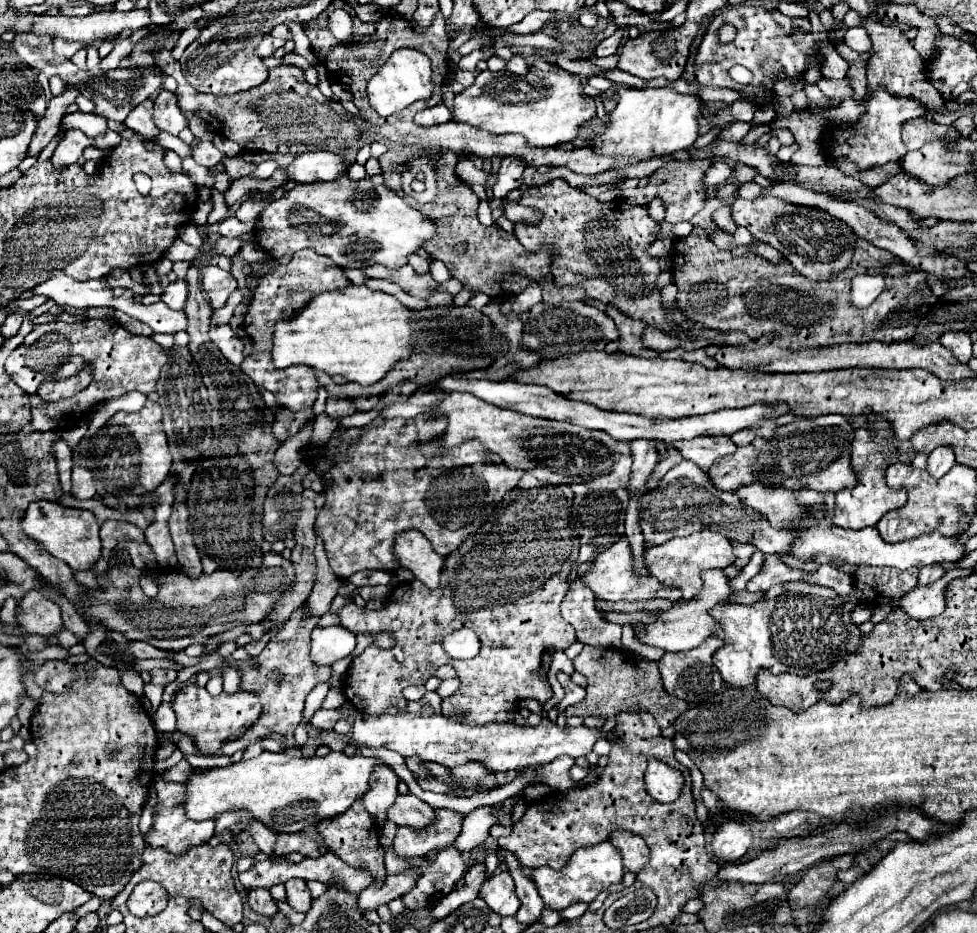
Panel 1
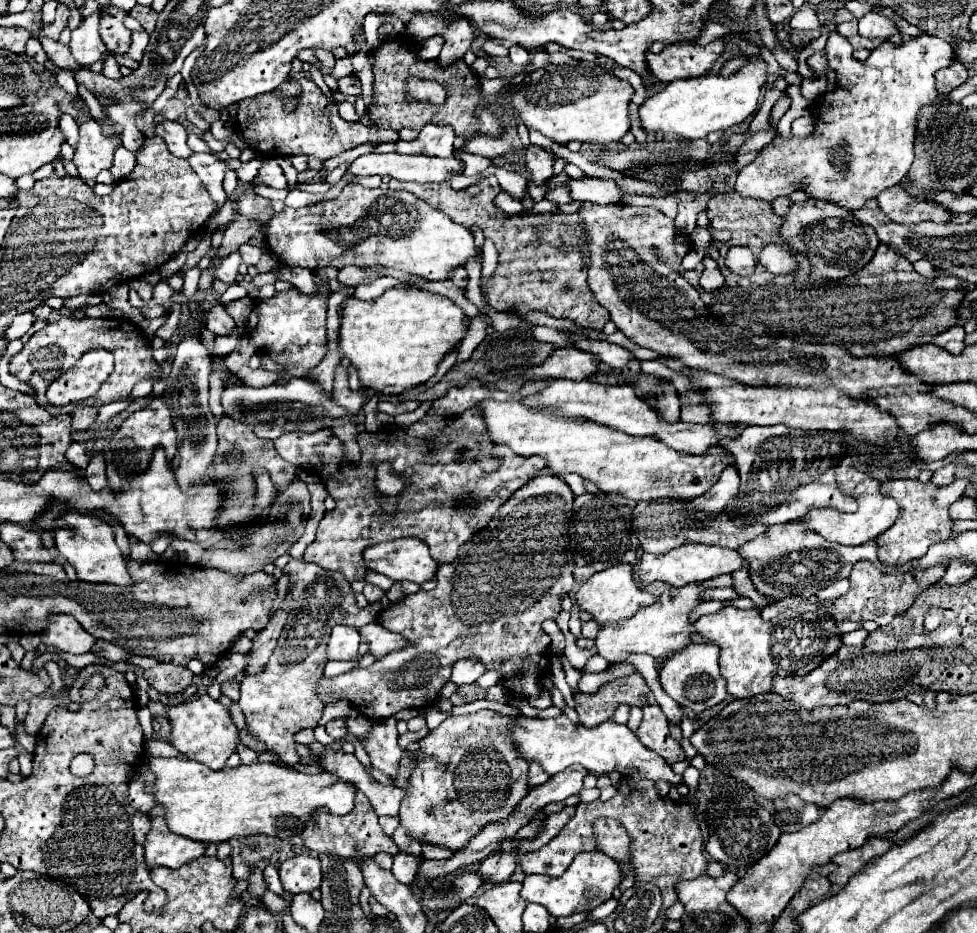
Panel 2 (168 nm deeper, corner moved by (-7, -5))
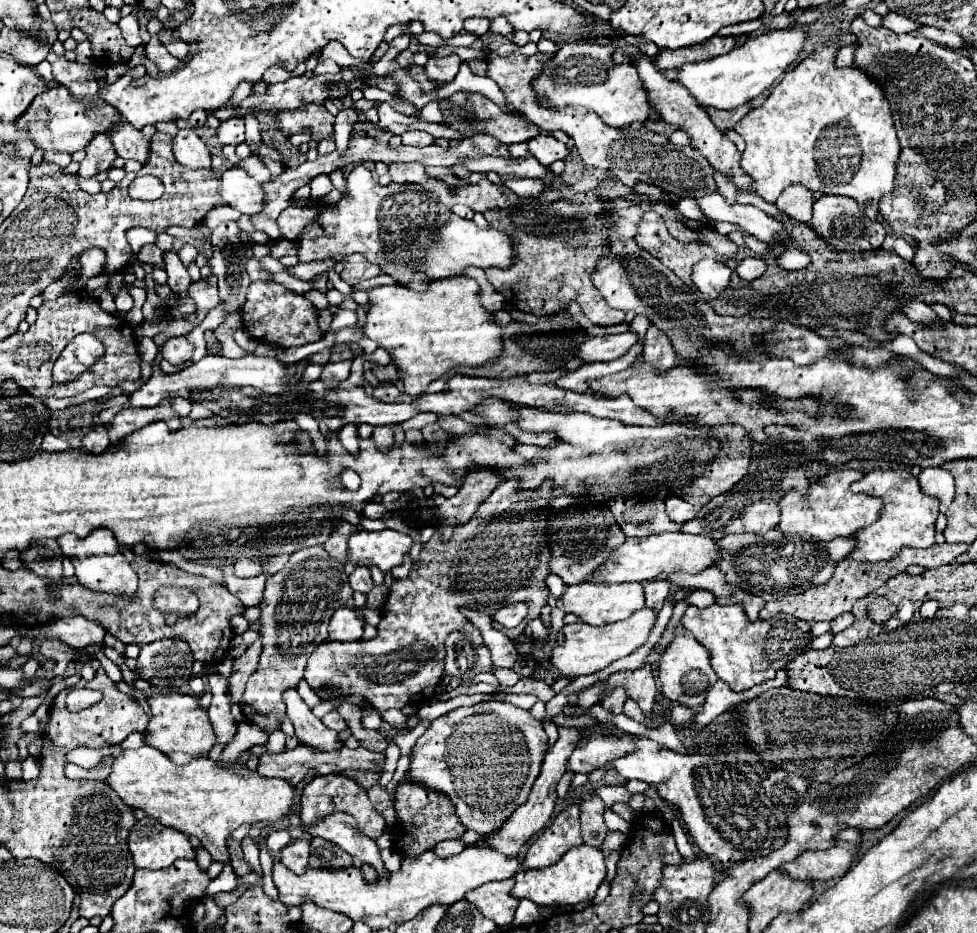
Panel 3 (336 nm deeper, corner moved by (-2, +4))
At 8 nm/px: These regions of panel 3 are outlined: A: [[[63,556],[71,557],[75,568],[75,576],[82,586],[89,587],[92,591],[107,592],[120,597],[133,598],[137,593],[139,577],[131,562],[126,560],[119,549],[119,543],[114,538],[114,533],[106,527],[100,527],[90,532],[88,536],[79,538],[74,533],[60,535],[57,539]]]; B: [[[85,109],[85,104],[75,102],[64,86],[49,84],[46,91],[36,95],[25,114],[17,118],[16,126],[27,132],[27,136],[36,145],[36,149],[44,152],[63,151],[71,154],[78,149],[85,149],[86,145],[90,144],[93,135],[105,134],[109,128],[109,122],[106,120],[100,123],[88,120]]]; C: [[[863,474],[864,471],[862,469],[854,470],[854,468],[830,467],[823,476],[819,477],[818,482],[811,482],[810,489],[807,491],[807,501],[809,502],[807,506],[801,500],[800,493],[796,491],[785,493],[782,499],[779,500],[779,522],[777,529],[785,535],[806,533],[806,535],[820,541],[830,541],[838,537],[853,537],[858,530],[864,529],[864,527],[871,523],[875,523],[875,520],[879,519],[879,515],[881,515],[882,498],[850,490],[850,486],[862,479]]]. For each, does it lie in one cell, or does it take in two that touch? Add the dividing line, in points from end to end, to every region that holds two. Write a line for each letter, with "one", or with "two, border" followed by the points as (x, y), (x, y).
A: one
B: one
C: one

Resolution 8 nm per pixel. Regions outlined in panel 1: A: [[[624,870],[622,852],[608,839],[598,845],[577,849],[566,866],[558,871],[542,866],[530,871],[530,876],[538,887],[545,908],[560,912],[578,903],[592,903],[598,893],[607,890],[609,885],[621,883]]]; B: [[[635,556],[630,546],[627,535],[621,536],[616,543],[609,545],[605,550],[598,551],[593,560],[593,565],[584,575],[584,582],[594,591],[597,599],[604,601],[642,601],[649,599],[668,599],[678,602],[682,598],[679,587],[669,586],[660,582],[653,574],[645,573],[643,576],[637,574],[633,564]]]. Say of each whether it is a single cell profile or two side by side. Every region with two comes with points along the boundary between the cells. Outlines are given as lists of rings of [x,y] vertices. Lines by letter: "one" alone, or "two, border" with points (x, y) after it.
A: one
B: one

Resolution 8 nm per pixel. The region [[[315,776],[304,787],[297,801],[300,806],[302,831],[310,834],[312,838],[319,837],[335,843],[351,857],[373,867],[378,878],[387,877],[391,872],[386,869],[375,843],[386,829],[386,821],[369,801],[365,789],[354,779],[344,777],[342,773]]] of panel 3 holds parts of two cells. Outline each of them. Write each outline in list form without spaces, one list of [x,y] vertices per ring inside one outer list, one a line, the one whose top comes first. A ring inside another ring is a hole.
[[[342,773],[328,775],[315,775],[314,779],[304,787],[297,803],[300,806],[300,819],[303,827],[312,827],[315,823],[322,822],[323,819],[336,812],[348,813],[354,817],[366,837],[376,840],[386,829],[386,821],[368,799],[368,794],[363,787],[360,787],[354,779],[344,777]]]
[[[336,812],[312,827],[302,827],[302,831],[310,834],[312,838],[319,837],[335,843],[351,857],[373,867],[378,878],[387,877],[391,873],[380,858],[375,840],[366,837],[364,832],[358,828],[354,817],[348,813]]]

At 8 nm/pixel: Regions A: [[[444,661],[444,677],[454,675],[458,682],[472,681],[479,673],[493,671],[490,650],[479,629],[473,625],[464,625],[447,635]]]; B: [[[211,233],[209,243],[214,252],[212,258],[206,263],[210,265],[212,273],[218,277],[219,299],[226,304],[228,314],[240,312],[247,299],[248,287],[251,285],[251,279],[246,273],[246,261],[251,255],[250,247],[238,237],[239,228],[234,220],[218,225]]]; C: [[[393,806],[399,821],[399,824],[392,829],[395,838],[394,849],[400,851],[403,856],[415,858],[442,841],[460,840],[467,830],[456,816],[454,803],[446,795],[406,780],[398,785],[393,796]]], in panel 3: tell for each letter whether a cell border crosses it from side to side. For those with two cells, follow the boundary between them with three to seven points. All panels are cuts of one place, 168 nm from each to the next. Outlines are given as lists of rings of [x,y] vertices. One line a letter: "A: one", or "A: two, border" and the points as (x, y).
A: one
B: one
C: one

